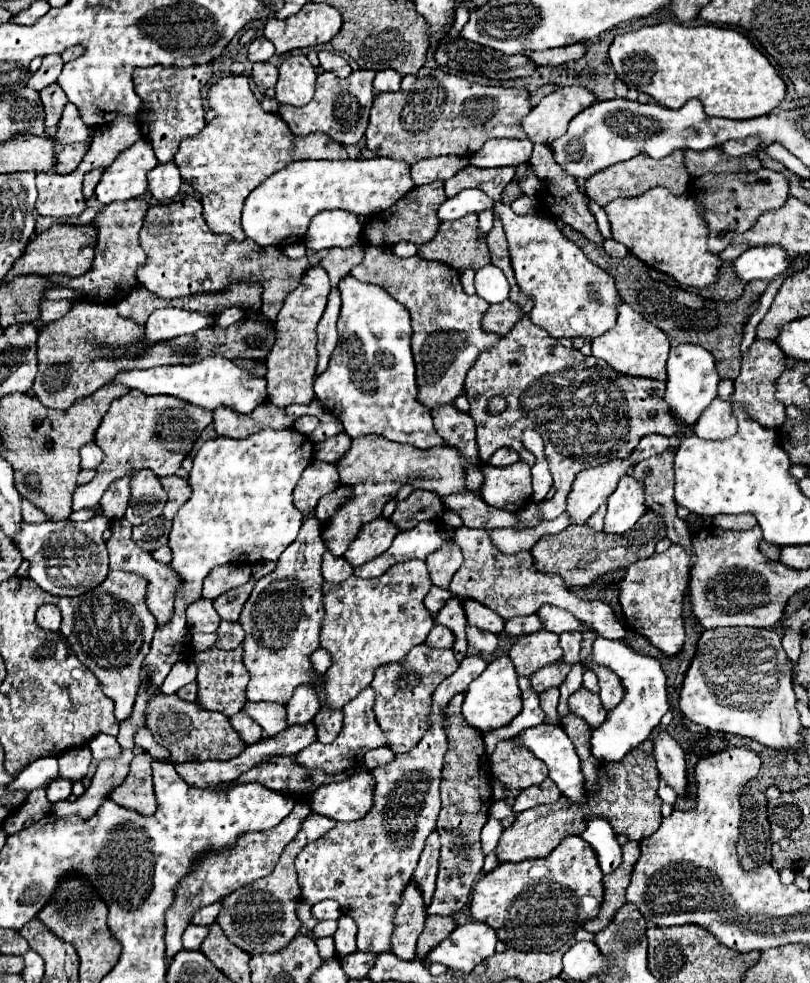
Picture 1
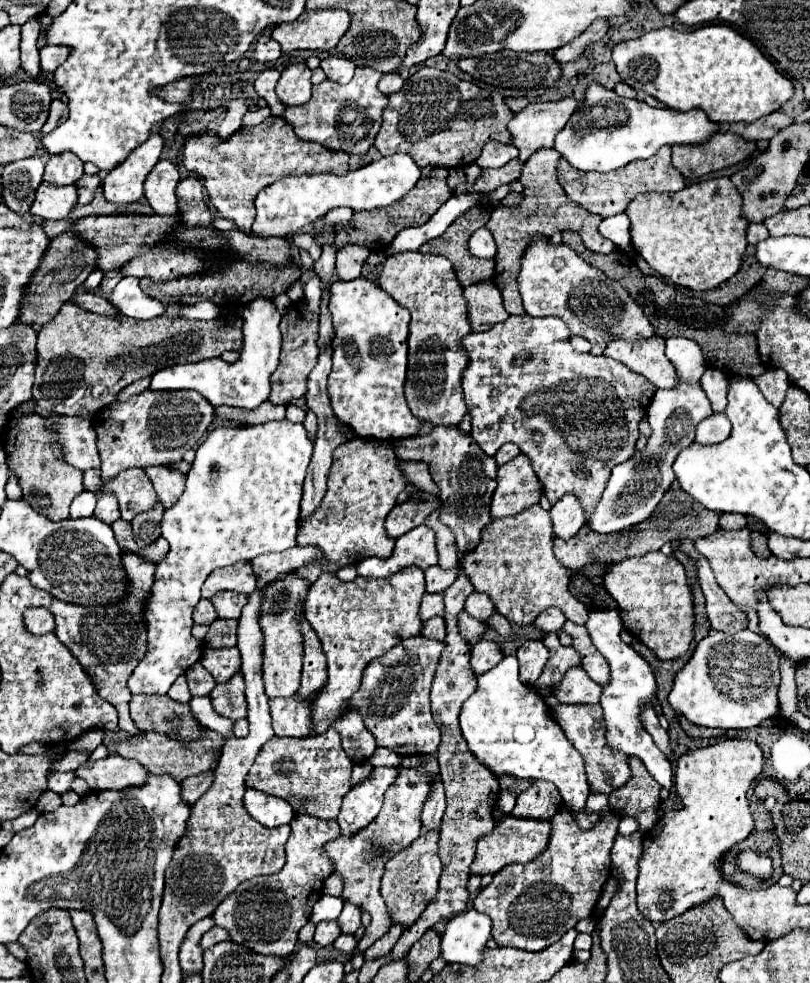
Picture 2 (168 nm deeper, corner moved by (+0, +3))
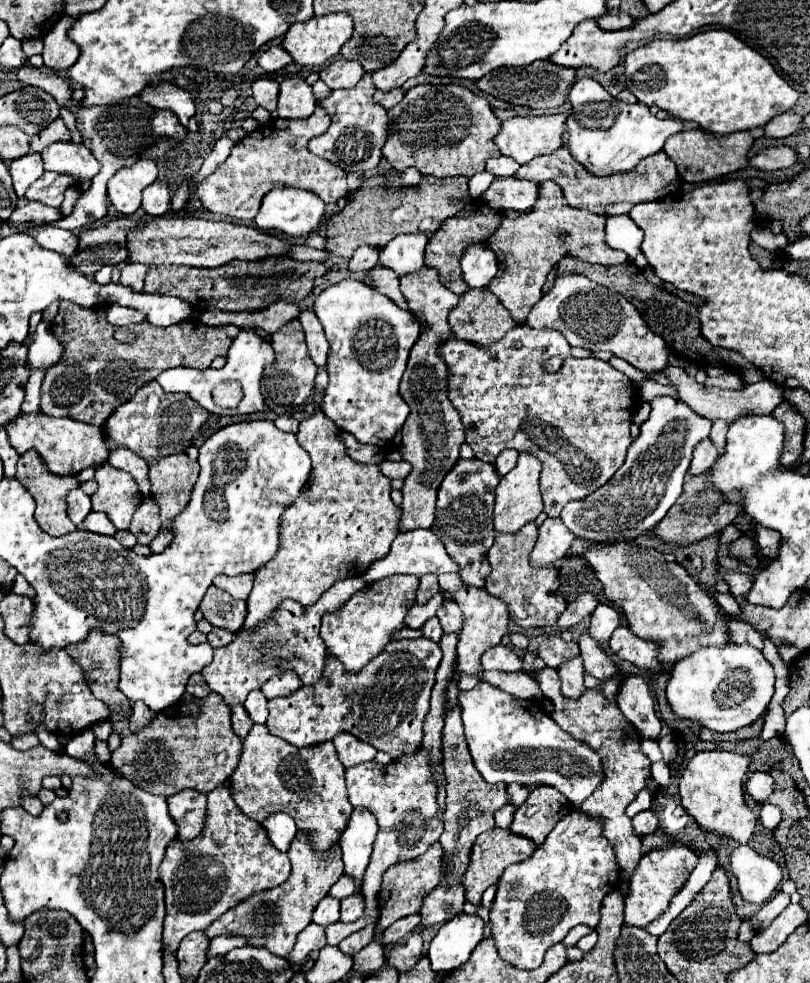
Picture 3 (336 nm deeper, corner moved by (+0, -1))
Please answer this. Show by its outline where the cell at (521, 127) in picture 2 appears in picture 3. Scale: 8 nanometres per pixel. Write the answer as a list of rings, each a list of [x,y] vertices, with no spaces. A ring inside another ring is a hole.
[[[567,113],[507,119],[501,123],[495,143],[503,155],[513,157],[523,165],[533,157],[553,153],[563,145],[565,119]]]

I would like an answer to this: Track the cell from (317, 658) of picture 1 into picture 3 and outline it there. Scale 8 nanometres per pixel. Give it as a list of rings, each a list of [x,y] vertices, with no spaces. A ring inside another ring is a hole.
[[[351,577],[335,583],[325,595],[313,603],[313,607],[301,607],[299,603],[285,599],[275,615],[255,631],[239,631],[237,639],[225,647],[213,651],[213,661],[203,667],[201,675],[205,677],[207,685],[219,693],[227,705],[243,703],[247,693],[261,687],[261,669],[273,669],[273,661],[281,661],[279,667],[287,667],[297,671],[299,679],[305,685],[313,685],[321,679],[325,663],[327,663],[327,649],[323,639],[319,637],[319,621],[325,613],[337,611],[355,591],[363,589],[365,581],[361,577]]]

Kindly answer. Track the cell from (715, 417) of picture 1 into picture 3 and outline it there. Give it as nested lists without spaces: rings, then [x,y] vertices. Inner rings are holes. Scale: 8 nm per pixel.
[[[703,439],[703,443],[697,443],[695,445],[695,451],[693,451],[693,461],[691,461],[691,475],[699,475],[703,471],[707,471],[707,467],[717,459],[717,451],[715,451],[715,443],[711,443],[711,439]]]

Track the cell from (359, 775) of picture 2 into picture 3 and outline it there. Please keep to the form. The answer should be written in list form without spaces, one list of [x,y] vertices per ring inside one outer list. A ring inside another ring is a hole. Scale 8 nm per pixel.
[[[419,749],[415,755],[403,755],[403,759],[397,759],[389,765],[379,765],[375,761],[355,765],[347,769],[347,791],[349,801],[353,807],[367,807],[375,813],[379,823],[379,833],[373,843],[373,853],[369,867],[363,877],[363,897],[365,897],[365,915],[351,925],[331,925],[327,927],[327,941],[329,945],[339,945],[347,935],[375,923],[379,917],[377,913],[377,893],[381,887],[381,875],[387,867],[409,861],[423,851],[429,849],[431,843],[435,843],[443,833],[443,823],[437,819],[437,787],[431,781],[431,771],[427,763],[427,751]]]

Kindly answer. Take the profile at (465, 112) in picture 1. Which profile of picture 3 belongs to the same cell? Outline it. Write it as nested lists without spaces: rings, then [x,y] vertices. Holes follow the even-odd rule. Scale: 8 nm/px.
[[[425,83],[411,87],[403,101],[389,111],[389,137],[383,145],[383,157],[393,169],[417,167],[433,177],[471,177],[485,169],[489,157],[499,157],[495,135],[501,121],[485,97],[473,95],[467,87],[455,83]]]

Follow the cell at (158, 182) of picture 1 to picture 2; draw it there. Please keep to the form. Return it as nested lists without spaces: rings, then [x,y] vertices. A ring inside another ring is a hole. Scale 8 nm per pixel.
[[[159,161],[145,181],[145,199],[157,215],[177,215],[177,189],[179,171],[171,161]]]

